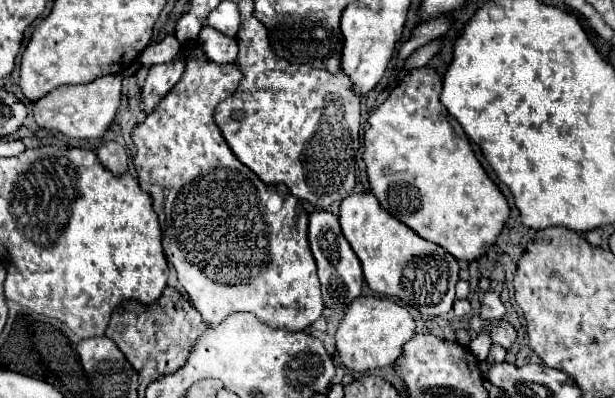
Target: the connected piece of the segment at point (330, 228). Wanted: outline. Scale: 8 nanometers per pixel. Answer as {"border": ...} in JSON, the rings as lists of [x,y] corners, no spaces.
{"border":[[[315,209],[309,213],[309,227],[307,227],[307,239],[311,253],[317,261],[319,267],[319,281],[323,289],[323,301],[327,307],[331,307],[335,313],[343,313],[345,307],[361,295],[363,287],[363,271],[361,271],[361,261],[357,259],[355,251],[347,243],[345,235],[341,233],[339,227],[339,217],[333,211],[325,209]]]}

